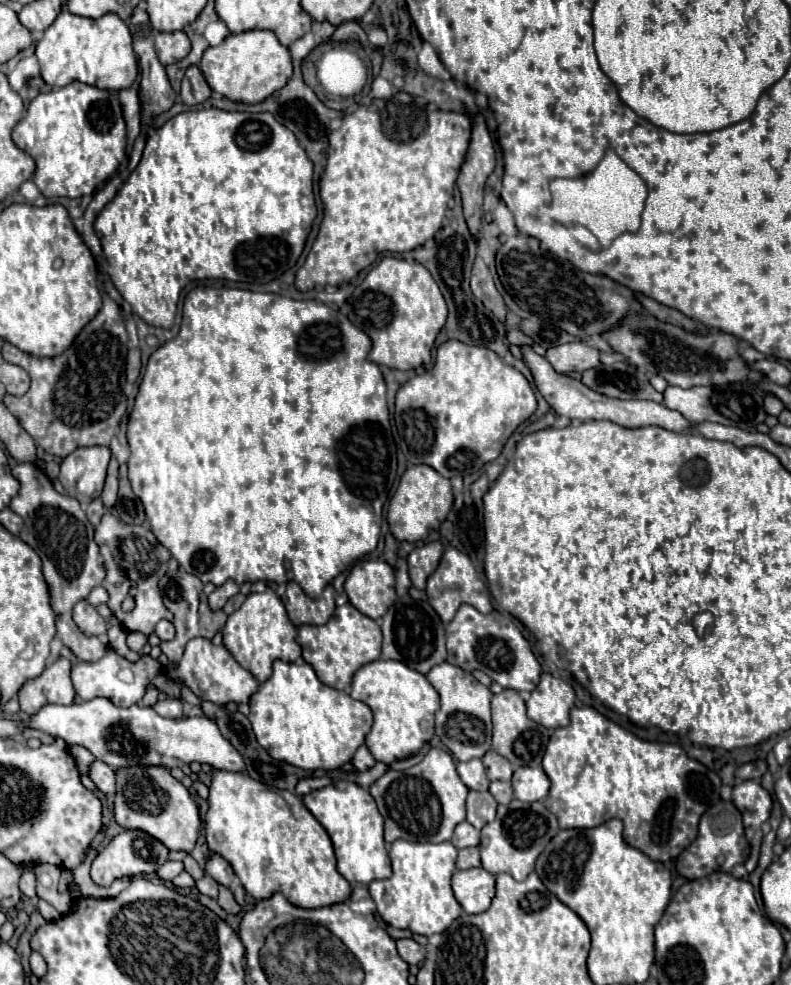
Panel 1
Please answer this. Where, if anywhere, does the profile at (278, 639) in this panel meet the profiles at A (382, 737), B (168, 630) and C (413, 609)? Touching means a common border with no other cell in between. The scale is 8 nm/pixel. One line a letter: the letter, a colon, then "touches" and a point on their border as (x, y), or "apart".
A: apart
B: apart
C: apart

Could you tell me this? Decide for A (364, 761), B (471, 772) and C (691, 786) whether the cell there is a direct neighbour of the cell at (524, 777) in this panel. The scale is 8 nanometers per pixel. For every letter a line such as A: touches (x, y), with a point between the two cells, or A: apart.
A: apart
B: apart
C: touches (548, 780)

